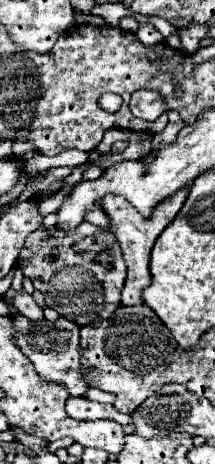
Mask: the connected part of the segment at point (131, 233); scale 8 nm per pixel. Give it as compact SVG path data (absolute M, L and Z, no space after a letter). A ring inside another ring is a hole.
M188 190L176 192L176 196L172 196L172 200L164 200L164 204L160 204L160 208L156 208L156 212L152 214L152 220L144 220L144 216L140 216L122 196L104 196L104 212L112 220L112 234L118 238L118 242L122 246L124 260L128 264L128 278L126 278L126 284L122 290L122 304L124 306L142 304L142 288L146 288L150 284L150 270L148 270L150 250L152 250L156 238L160 236L160 232L174 220L174 216L182 208L186 196L188 196Z

